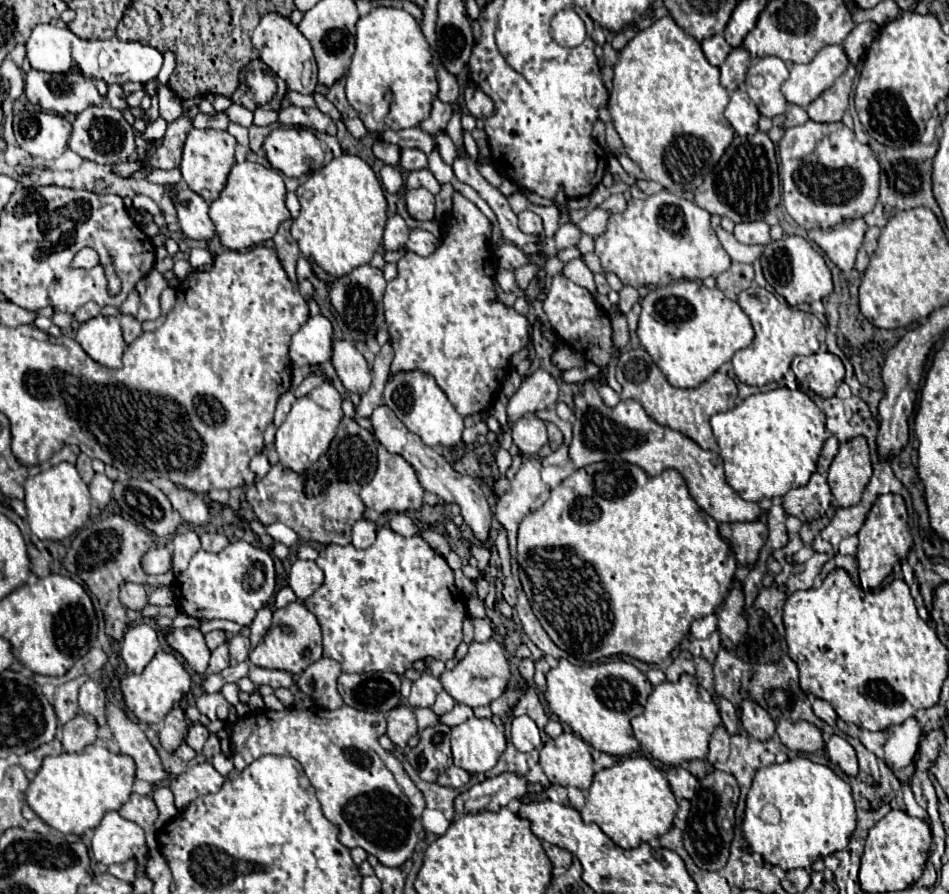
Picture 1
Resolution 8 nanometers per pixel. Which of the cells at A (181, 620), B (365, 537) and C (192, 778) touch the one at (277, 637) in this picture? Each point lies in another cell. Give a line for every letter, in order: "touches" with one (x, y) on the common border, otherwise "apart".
A: apart
B: apart
C: apart

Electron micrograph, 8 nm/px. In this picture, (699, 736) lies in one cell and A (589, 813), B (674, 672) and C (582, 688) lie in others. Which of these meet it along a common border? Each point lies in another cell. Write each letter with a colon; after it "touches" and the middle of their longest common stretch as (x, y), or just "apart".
A: touches (650, 757)
B: touches (679, 677)
C: touches (638, 715)

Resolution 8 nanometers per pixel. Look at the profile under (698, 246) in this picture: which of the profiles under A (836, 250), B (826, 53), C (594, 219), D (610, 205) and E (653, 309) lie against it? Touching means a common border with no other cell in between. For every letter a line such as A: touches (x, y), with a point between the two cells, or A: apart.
A: apart
B: apart
C: touches (604, 227)
D: touches (622, 211)
E: touches (677, 280)

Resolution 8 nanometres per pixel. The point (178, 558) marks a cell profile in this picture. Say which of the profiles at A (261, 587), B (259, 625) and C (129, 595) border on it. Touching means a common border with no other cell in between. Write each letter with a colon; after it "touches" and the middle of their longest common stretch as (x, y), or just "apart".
A: touches (188, 563)
B: apart
C: apart

